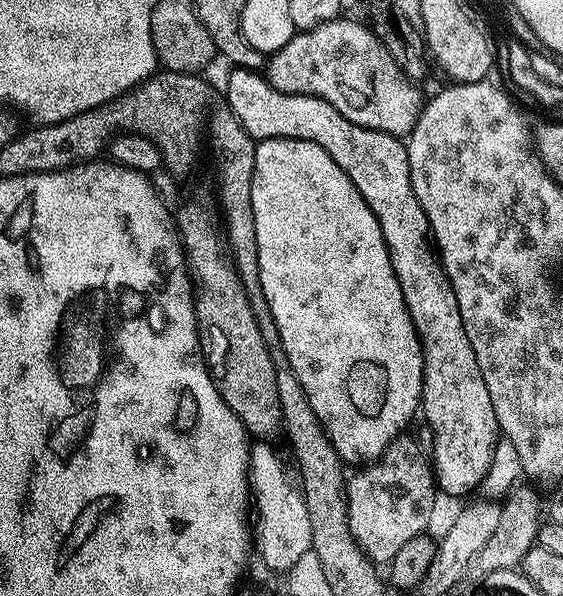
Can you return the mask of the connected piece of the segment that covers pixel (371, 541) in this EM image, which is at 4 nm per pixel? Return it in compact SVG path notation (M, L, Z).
M402 434L380 459L364 465L345 485L347 522L355 542L366 556L378 566L388 565L411 538L422 535L433 520L437 508L435 468L425 452L409 437Z

